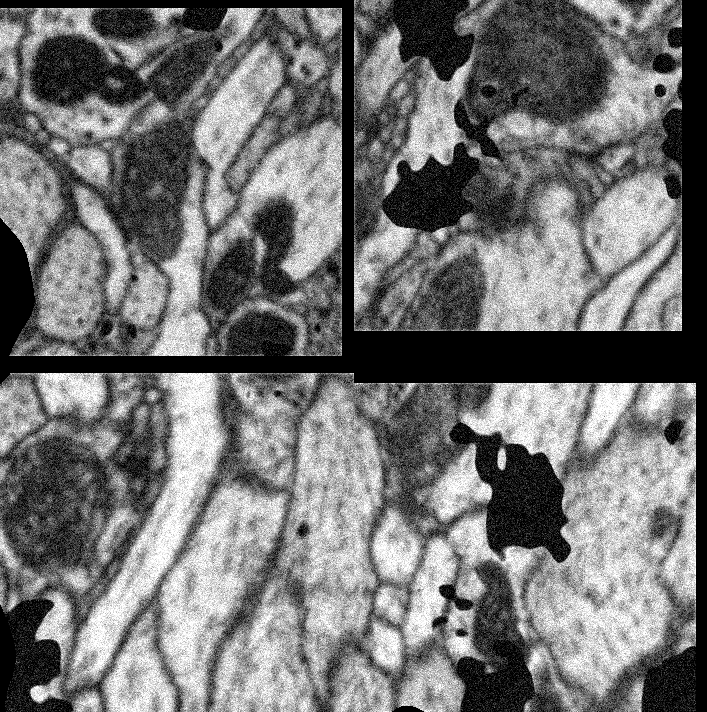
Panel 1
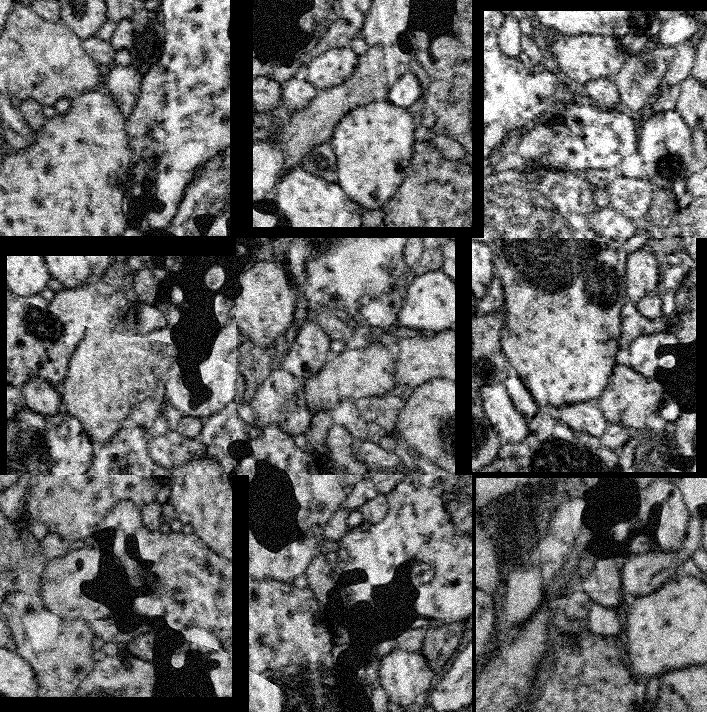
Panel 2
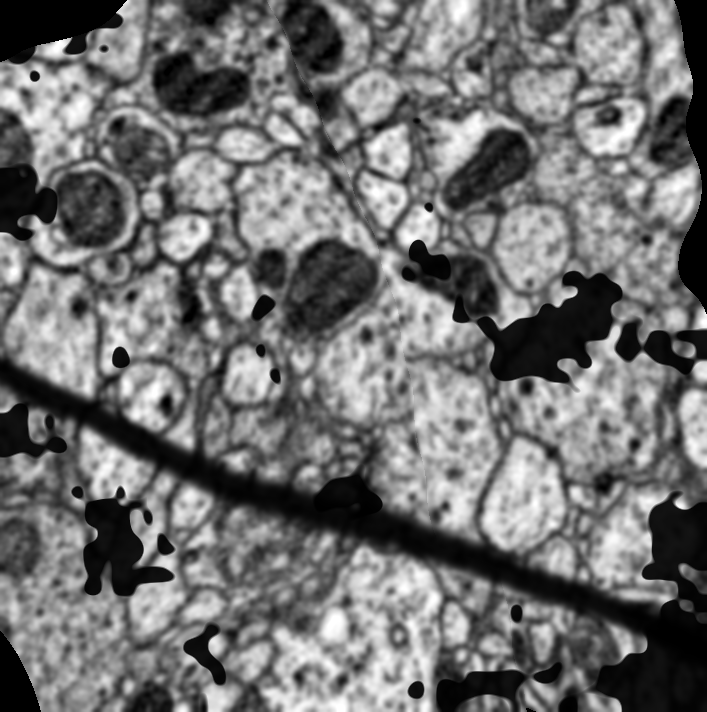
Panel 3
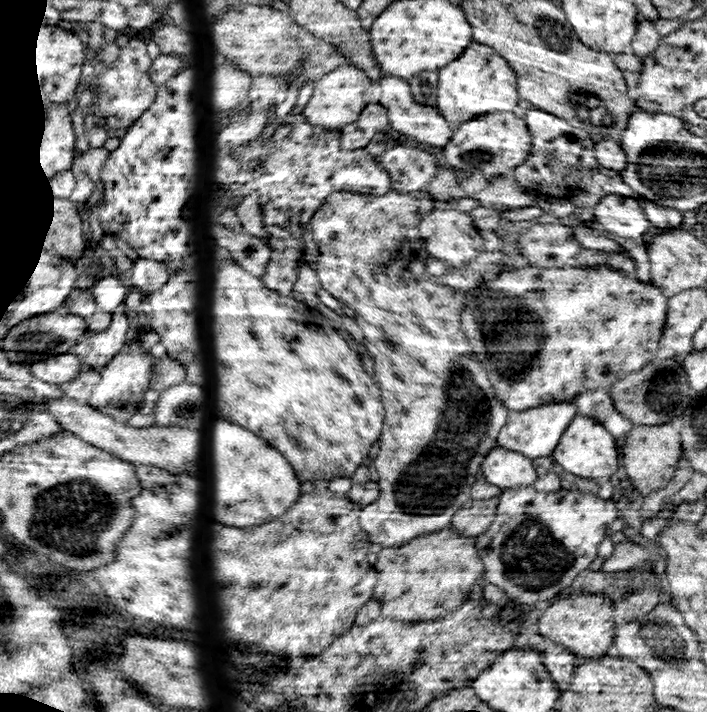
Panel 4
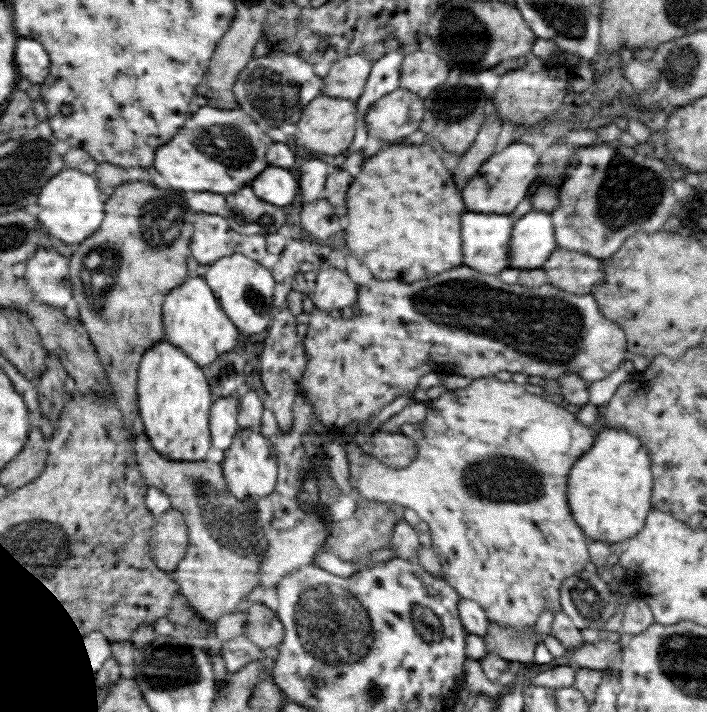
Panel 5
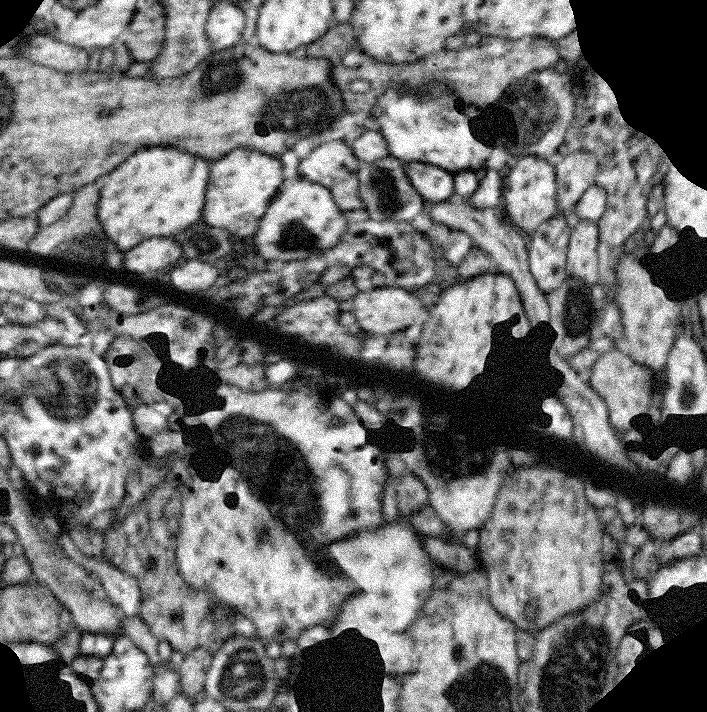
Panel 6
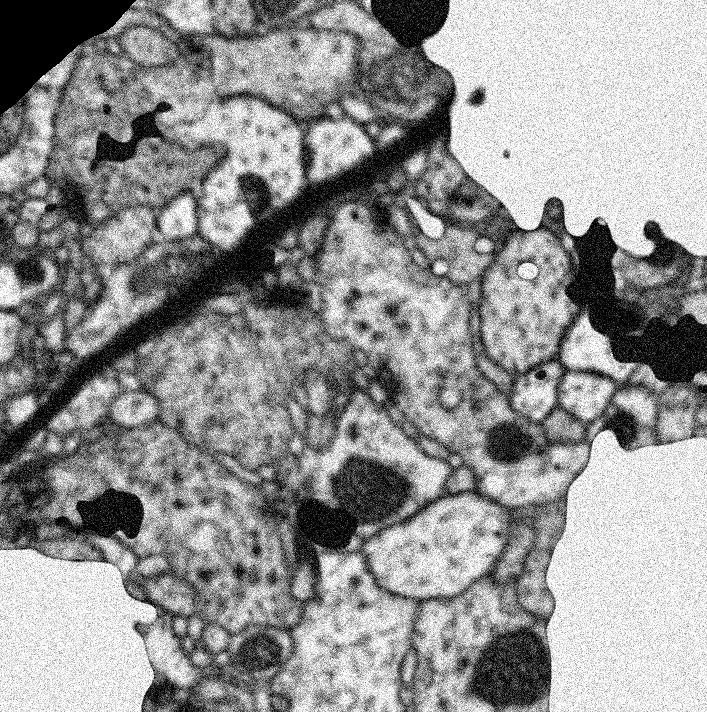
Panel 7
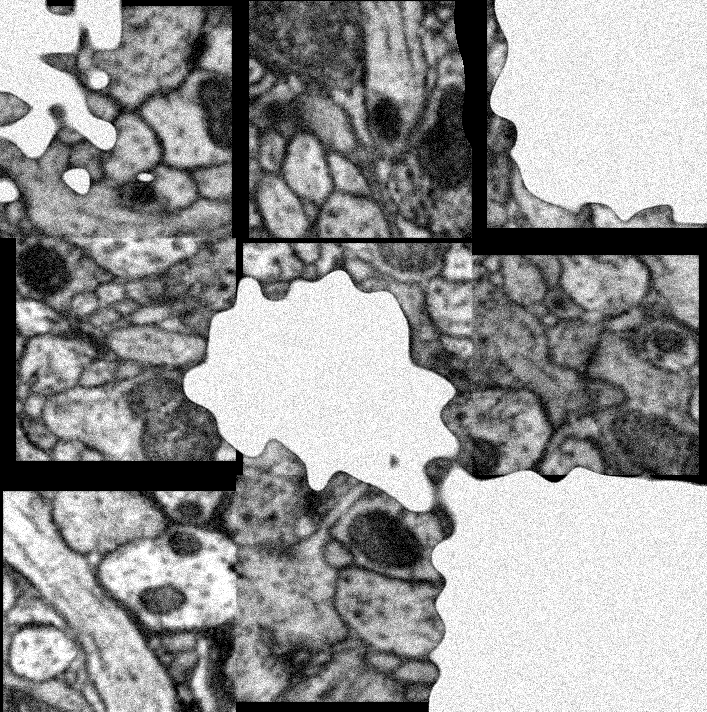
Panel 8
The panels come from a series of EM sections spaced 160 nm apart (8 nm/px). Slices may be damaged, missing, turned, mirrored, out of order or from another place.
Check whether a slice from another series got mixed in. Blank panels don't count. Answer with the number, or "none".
1

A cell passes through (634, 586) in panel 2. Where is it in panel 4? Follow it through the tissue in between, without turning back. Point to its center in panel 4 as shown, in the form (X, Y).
(170, 449)

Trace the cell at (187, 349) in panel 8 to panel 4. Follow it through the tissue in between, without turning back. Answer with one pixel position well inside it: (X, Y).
(321, 12)

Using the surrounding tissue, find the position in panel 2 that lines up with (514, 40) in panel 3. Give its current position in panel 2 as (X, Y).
(255, 352)

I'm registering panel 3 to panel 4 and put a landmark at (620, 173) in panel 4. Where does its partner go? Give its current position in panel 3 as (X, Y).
(130, 262)

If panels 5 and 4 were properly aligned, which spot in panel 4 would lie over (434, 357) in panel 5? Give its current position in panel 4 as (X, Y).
(388, 362)

